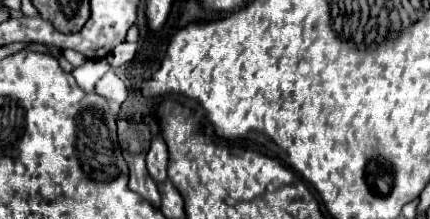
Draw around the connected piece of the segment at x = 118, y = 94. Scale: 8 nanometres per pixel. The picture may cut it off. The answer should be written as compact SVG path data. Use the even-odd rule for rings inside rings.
M109 70L102 78L95 84L95 92L101 94L103 98L121 105L127 98L128 90L123 81L112 71Z

